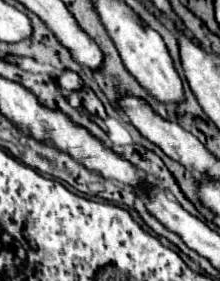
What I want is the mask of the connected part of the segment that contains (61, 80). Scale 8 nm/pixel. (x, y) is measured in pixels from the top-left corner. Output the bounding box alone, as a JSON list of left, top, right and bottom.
[56,70,82,92]

